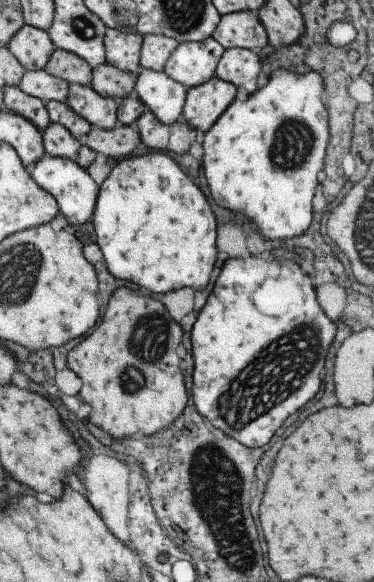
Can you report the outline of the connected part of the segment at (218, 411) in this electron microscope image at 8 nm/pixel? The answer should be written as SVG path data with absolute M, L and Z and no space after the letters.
M261 253L249 255L246 258L227 259L211 295L207 297L207 305L203 307L203 311L199 312L191 330L194 372L192 375L193 387L190 392L193 396L194 407L203 417L207 417L215 427L219 427L221 431L225 431L229 437L233 437L245 447L260 448L267 445L267 441L271 441L271 437L283 425L283 421L289 415L293 415L297 409L301 409L305 403L309 403L319 393L321 371L325 367L327 351L333 343L335 333L337 333L337 325L325 315L325 311L321 309L321 305L317 301L312 275L304 272L295 261L277 258L267 260L263 259Z

